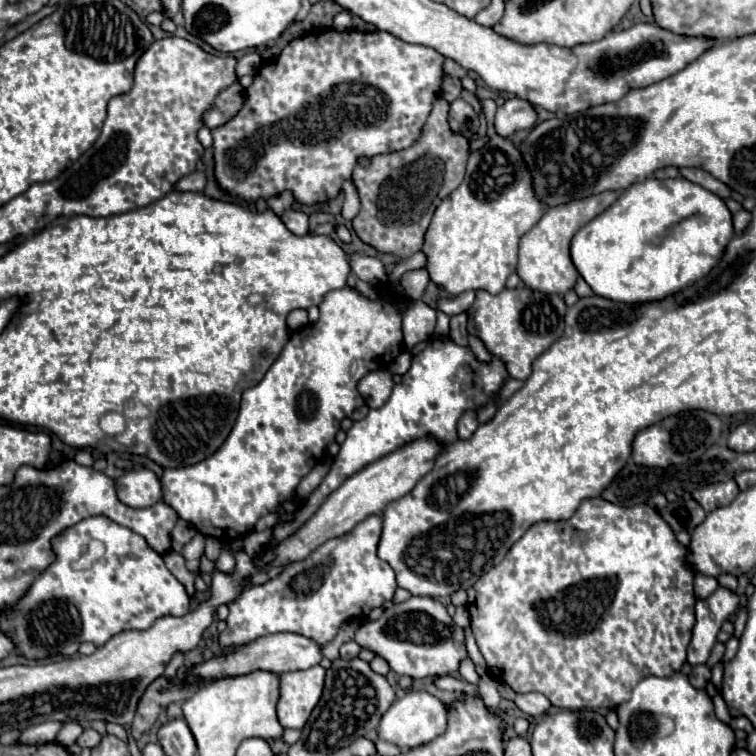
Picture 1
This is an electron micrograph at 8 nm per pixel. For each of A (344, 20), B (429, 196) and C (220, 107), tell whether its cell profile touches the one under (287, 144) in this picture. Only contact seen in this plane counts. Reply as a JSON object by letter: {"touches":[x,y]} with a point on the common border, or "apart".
{"A":{"touches":[340,30]},"B":{"touches":[417,137]},"C":{"touches":[235,115]}}

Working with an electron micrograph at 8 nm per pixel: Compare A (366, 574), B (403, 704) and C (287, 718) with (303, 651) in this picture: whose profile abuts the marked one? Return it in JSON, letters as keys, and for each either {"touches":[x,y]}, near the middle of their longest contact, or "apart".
{"A":{"touches":[272,634]},"B":"apart","C":{"touches":[300,669]}}

